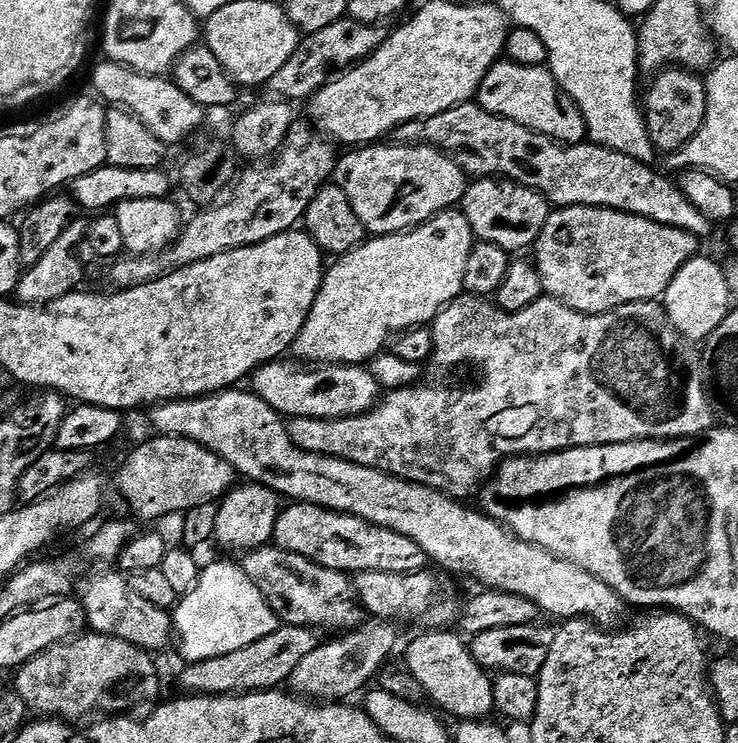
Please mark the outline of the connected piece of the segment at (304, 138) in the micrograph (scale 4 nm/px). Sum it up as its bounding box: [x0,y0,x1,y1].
[166,123,338,268]

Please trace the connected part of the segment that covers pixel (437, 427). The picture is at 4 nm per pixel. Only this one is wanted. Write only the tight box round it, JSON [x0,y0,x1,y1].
[287,294,713,498]

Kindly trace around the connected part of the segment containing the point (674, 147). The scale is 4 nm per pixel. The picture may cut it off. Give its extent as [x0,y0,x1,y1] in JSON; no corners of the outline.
[642,66,708,153]

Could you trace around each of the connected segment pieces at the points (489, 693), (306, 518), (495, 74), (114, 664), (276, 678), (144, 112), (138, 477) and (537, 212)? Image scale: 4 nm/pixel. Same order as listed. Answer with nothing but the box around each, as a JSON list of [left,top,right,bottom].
[[406,632,494,721],[272,502,430,576],[478,58,588,144],[14,634,161,722],[180,626,322,696],[92,59,206,145],[116,434,238,520],[462,178,548,254]]

